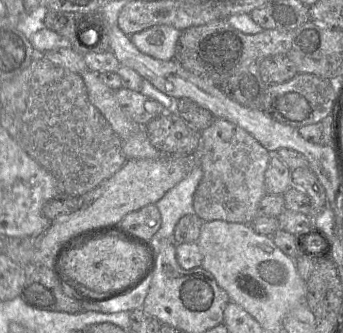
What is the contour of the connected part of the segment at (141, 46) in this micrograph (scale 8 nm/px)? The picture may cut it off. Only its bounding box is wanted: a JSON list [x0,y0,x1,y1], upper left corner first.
[128,25,181,61]

